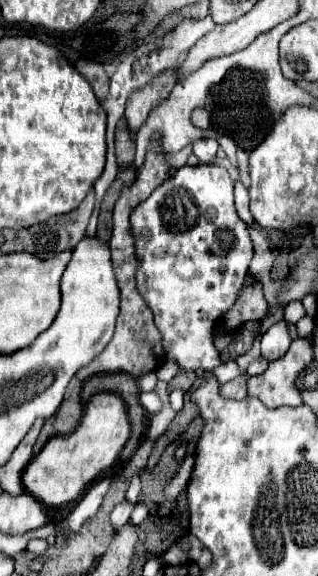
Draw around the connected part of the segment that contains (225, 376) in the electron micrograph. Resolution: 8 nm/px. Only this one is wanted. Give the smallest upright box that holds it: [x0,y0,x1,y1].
[130,165,252,385]

